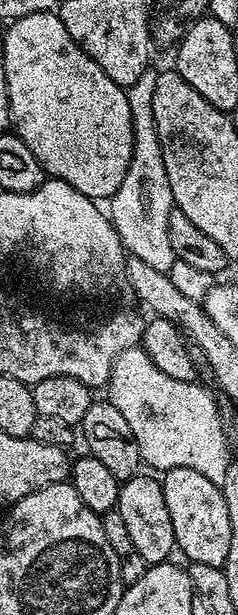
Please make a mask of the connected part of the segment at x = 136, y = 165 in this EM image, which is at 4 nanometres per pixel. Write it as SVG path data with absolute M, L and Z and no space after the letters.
M150 69L143 73L143 77L139 77L139 81L135 81L135 85L127 88L131 113L135 116L135 146L127 177L123 177L123 185L119 185L113 198L108 200L107 214L119 233L121 244L132 258L151 265L151 269L168 273L175 262L168 236L168 218L175 204L171 181L167 181L167 168L163 166L163 149L153 116L157 77L158 72Z

